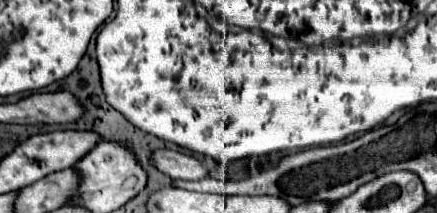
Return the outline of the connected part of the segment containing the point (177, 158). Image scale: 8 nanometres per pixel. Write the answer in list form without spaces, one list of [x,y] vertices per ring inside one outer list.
[[[170,149],[156,151],[152,161],[162,173],[170,175],[172,179],[198,181],[198,179],[204,179],[210,175],[206,165],[202,161],[198,161],[196,157],[186,155],[186,153],[178,153],[178,151],[170,151]]]

